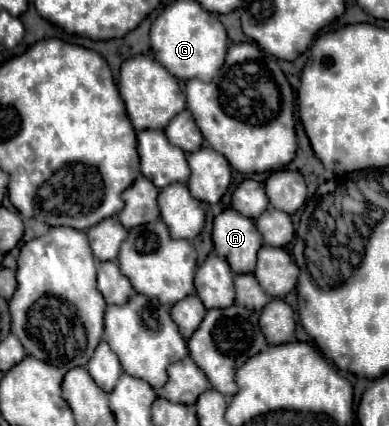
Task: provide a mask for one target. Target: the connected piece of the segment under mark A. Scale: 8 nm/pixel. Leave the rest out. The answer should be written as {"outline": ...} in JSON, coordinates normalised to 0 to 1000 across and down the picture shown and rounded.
{"outline":[[[602,491],[571,495],[550,514],[545,566],[555,594],[586,613],[602,641],[648,641],[658,622],[658,594],[674,580],[674,552],[653,533],[653,519],[622,509]]]}

